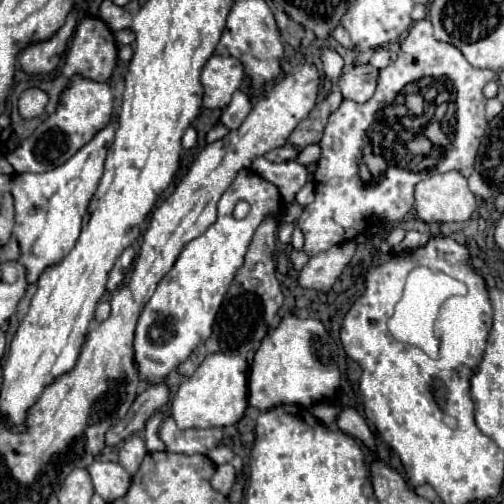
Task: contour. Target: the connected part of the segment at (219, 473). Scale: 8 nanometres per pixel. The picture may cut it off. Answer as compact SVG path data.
M223 464L223 466L217 466L215 470L215 476L211 480L211 486L221 492L221 494L229 494L231 488L235 484L235 468L231 464Z

